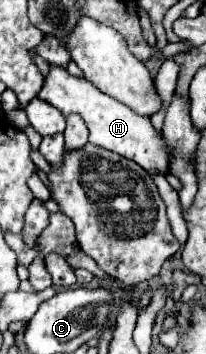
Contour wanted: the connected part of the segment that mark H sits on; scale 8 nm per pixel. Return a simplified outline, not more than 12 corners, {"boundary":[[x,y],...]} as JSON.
{"boundary":[[50,66],[38,98],[80,114],[92,144],[170,174],[150,118]]}

